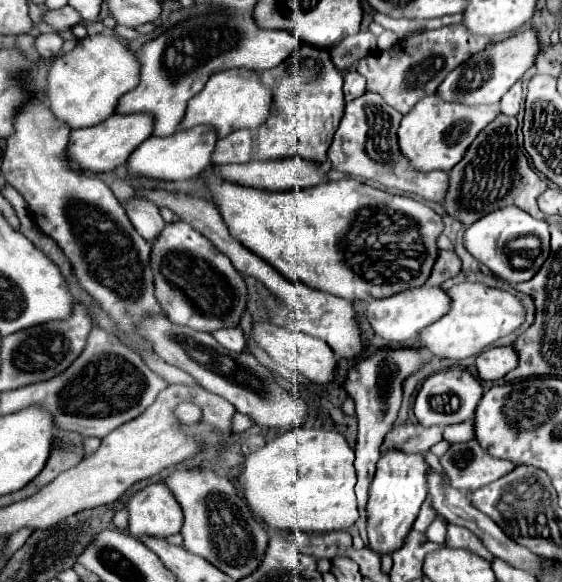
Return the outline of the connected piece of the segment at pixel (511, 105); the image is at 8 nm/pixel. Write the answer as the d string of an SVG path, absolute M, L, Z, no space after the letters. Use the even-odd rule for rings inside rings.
M518 81L518 85L512 85L512 89L502 97L500 101L502 113L506 113L508 117L516 117L520 109L520 99L522 99L522 81Z

